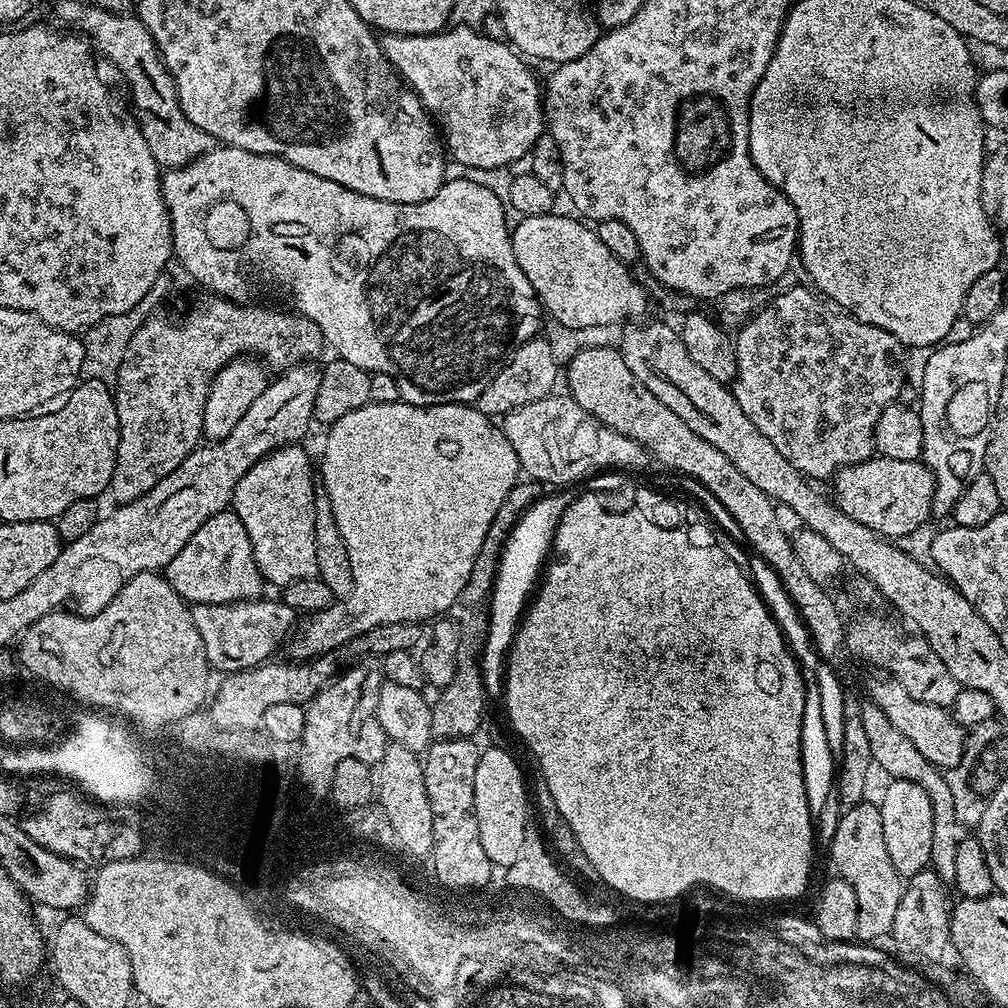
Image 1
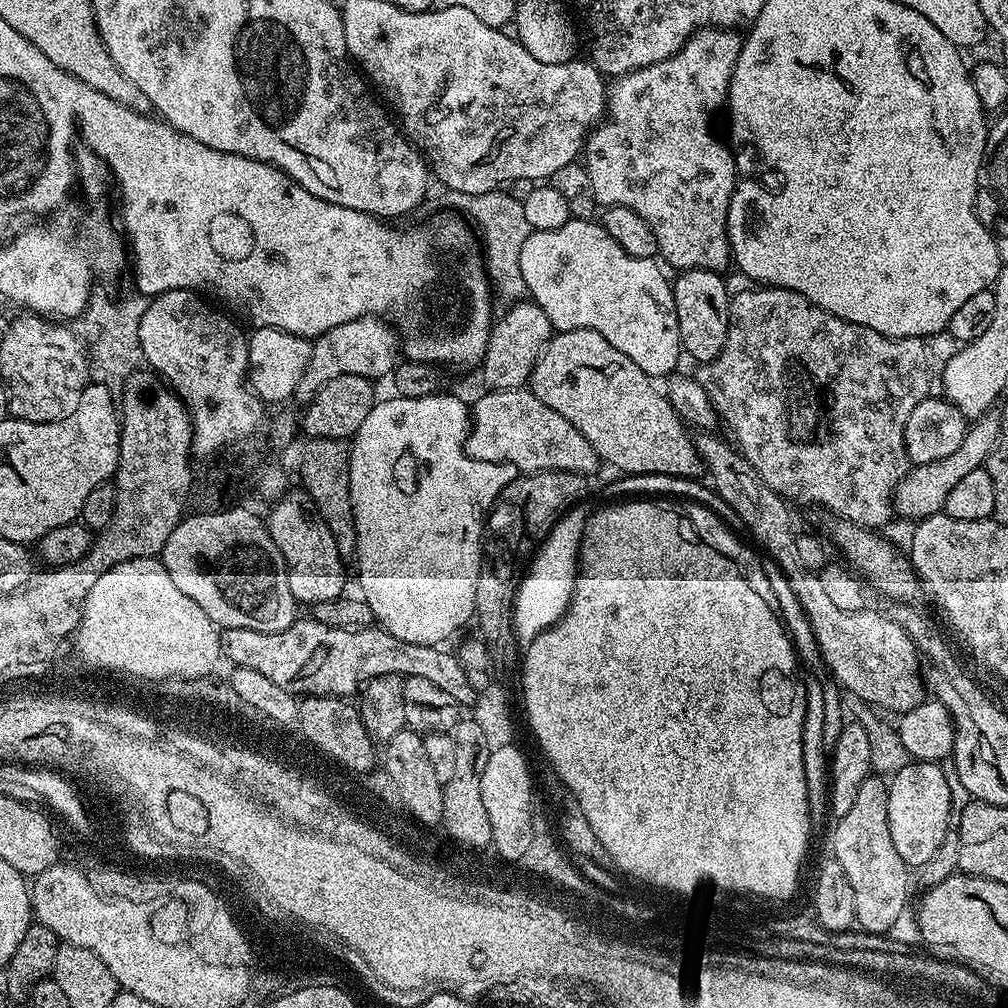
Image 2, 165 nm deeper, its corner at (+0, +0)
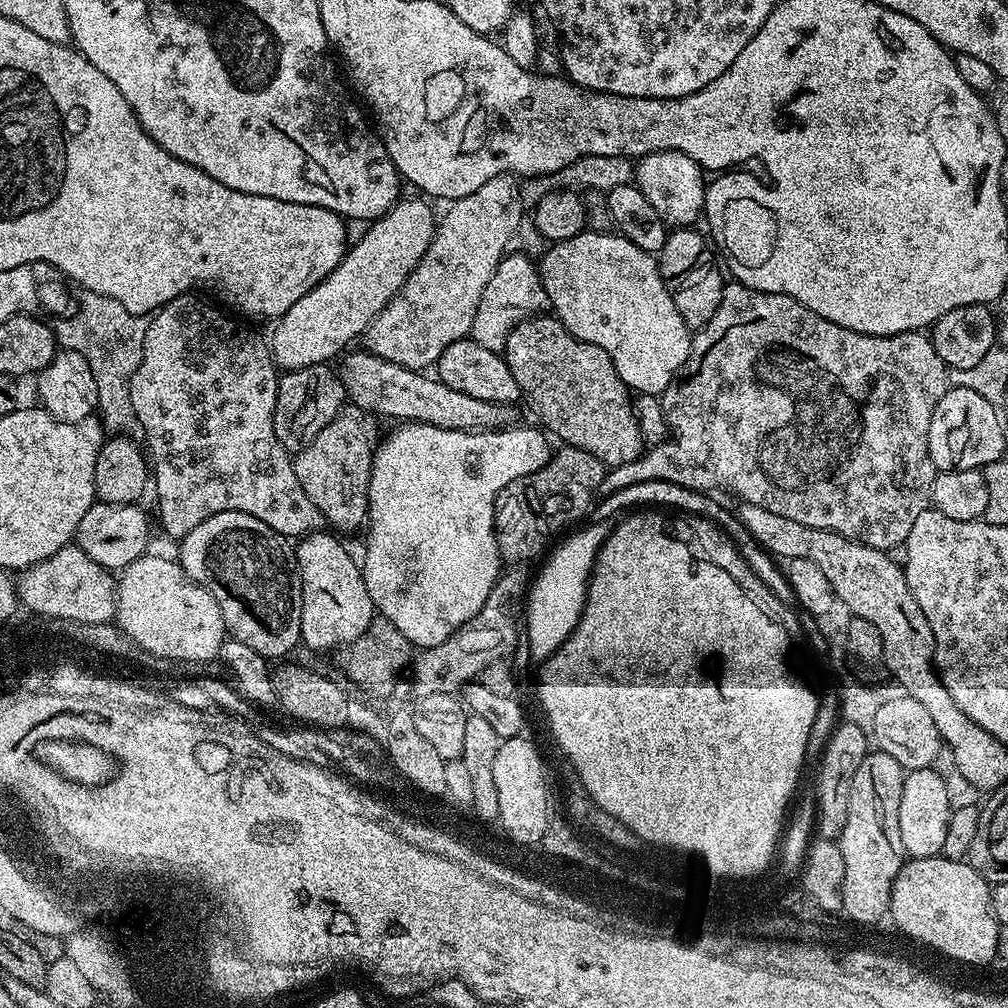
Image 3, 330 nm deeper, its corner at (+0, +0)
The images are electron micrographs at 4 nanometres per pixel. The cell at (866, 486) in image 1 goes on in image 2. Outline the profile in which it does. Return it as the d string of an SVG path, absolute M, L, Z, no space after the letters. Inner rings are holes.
M989 410L983 416L975 419L969 427L962 446L954 450L954 454L942 458L938 462L929 464L918 464L909 467L907 476L896 485L896 495L894 497L894 512L897 517L905 516L911 522L919 522L928 516L935 516L943 513L946 497L950 495L950 490L954 490L954 485L966 478L970 470L978 470L988 463L988 455L996 449L997 444L1002 439L1004 424L1000 421L1000 416L996 410Z

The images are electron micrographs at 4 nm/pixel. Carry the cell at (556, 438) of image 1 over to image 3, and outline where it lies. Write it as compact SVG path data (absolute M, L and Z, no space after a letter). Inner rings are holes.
M367 350L359 351L349 351L339 361L341 364L338 364L338 375L345 387L347 399L366 414L372 415L373 412L376 416L389 416L390 419L396 420L392 422L433 424L455 432L499 430L517 423L517 409L511 404L482 402L482 398L458 394L458 390L450 390L450 386L423 371L386 362Z

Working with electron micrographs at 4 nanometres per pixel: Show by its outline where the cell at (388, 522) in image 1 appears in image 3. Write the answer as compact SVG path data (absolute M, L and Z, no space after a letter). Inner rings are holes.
M404 422L393 427L396 429L375 449L372 458L372 473L368 483L368 518L366 521L368 545L364 548L364 560L362 556L364 581L366 590L372 599L373 609L390 622L394 622L394 626L398 626L398 630L402 630L404 637L417 649L433 648L446 642L446 638L450 638L454 634L454 630L458 630L463 624L470 622L470 618L474 618L474 614L478 614L478 610L482 610L490 590L500 577L502 561L500 547L496 541L496 496L510 482L514 482L526 474L534 474L534 470L546 466L550 455L549 437L539 427L536 427L537 429L520 427L509 426L499 430L455 432L433 424Z

